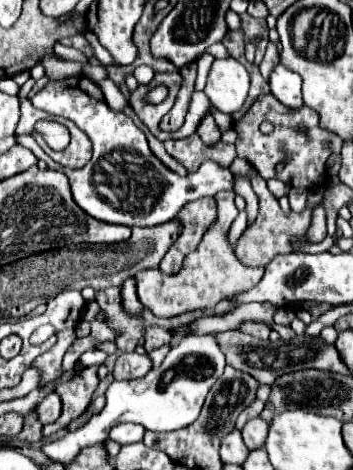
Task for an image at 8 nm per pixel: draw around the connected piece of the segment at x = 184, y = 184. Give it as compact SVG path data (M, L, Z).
M83 76L51 80L37 96L31 98L35 108L75 122L77 128L81 128L89 136L93 144L93 158L83 168L63 168L57 162L53 162L31 136L16 137L18 144L29 148L39 160L45 160L49 168L57 168L69 176L73 198L89 216L107 224L157 226L173 220L187 202L205 196L215 196L215 192L221 190L233 190L231 170L219 166L213 160L203 162L197 172L187 174L185 178L167 170L153 156L153 152L147 146L145 134L133 124L133 120L129 116L109 110L109 106L103 100L103 92L93 86L97 84Z

